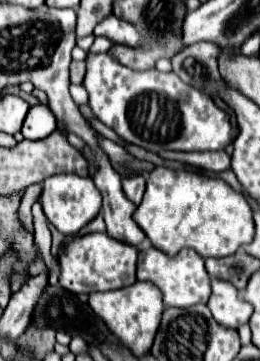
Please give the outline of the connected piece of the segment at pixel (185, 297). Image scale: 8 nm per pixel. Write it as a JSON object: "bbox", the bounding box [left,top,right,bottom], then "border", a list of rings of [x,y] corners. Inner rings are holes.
{"bbox":[136,247,210,307],"border":[[[156,247],[140,251],[136,277],[138,281],[152,281],[162,291],[168,307],[190,307],[196,303],[206,303],[210,297],[210,275],[204,269],[204,259],[198,257],[194,249],[180,249],[174,257]]]}

